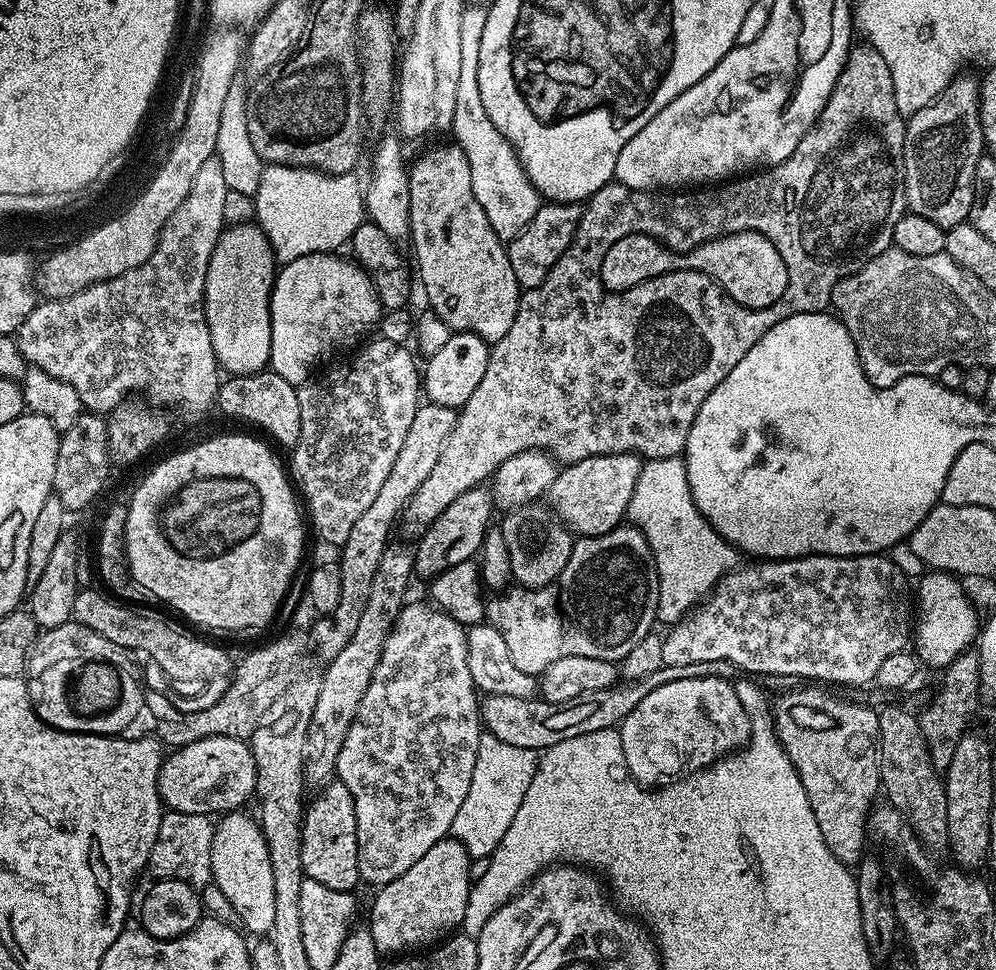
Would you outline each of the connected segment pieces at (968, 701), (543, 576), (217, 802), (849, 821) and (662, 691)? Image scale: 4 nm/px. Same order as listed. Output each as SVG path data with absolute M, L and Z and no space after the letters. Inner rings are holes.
M970 652L961 653L947 663L942 674L942 682L936 694L928 706L917 715L933 768L939 774L945 773L950 766L958 742L967 733L972 714L977 706L980 706L979 657Z
M533 502L515 508L513 512L505 512L502 519L504 521L498 524L498 530L506 538L506 546L510 550L513 581L522 588L541 588L553 584L558 574L562 574L566 562L570 562L573 533L544 502Z
M211 736L198 738L198 742L190 742L182 747L169 751L160 765L160 776L157 778L161 801L173 812L186 814L202 814L211 817L212 812L223 814L234 812L245 807L247 800L256 795L256 763L252 757L252 749L238 736Z
M804 687L808 688L781 691L774 700L776 736L806 790L806 798L810 798L826 846L830 846L838 862L856 866L865 859L868 814L877 803L876 795L879 797L882 792L877 760L878 712L844 696L835 696L835 691L827 687Z
M707 676L679 679L678 682L664 683L658 689L652 690L626 716L618 731L622 738L628 772L639 784L652 788L661 783L660 778L676 778L709 768L732 752L739 751L747 745L752 734L752 723L738 698L735 685L717 676Z

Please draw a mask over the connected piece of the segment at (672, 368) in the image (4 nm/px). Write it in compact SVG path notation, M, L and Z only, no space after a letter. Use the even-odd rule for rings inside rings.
M867 42L853 43L848 50L848 57L844 63L842 74L822 110L822 114L814 122L814 126L804 135L802 142L780 164L774 164L767 170L757 171L755 174L745 175L743 178L733 179L731 182L721 183L719 186L709 187L707 190L696 190L691 194L685 194L683 191L676 190L657 190L655 192L643 192L627 188L625 184L609 182L602 186L594 195L589 196L583 205L580 213L580 221L576 227L574 238L570 246L554 262L554 266L546 274L546 278L537 288L529 288L521 295L520 309L516 311L514 326L501 340L495 341L491 345L486 362L486 374L482 374L482 382L474 389L474 394L465 402L463 408L459 409L456 417L456 425L452 433L446 438L446 446L442 446L442 454L438 454L438 462L434 470L430 470L426 482L418 486L418 490L408 499L408 505L404 507L402 513L403 523L408 523L416 531L416 534L423 533L424 529L429 528L458 498L458 494L466 494L466 490L479 488L485 482L491 481L496 475L498 466L506 462L506 458L514 458L514 454L522 454L526 450L539 448L540 451L548 453L555 458L561 465L576 464L582 458L591 456L605 456L606 454L626 454L634 452L644 460L657 460L658 458L670 458L671 456L680 456L686 446L686 438L690 434L690 426L694 426L694 418L706 402L710 390L746 358L746 350L766 334L778 322L790 318L794 314L803 312L822 312L832 303L832 291L834 286L843 278L851 276L870 258L882 254L886 249L893 247L892 231L901 216L906 212L906 201L904 199L904 130L906 127L906 117L898 110L898 102L894 102L894 78L890 78L890 66L886 66L886 58L878 54L871 44ZM632 232L647 232L661 244L676 250L679 244L683 242L684 235L698 236L697 239L705 240L718 236L723 236L730 232L760 232L769 240L774 242L778 254L782 254L786 262L788 271L788 285L778 302L774 302L769 308L744 308L734 298L730 298L727 292L716 283L712 277L707 276L705 272L689 272L687 270L677 270L667 272L664 276L655 276L638 286L634 286L625 292L610 292L600 281L600 271L602 270L602 258L606 258L606 250L618 242L618 238L626 238Z

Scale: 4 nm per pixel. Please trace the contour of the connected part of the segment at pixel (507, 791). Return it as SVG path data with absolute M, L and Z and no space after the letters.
M491 734L481 735L478 742L478 758L474 762L474 778L470 789L452 823L451 835L468 851L469 857L491 856L504 834L514 822L518 808L534 782L538 752L534 748L512 746Z

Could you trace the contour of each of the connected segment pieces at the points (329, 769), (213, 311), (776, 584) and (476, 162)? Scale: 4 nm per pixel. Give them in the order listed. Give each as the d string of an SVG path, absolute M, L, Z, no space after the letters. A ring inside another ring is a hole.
M389 543L382 554L382 562L378 562L370 598L366 598L366 610L362 610L358 627L350 642L342 646L334 659L327 661L325 668L328 669L320 676L318 702L314 706L314 718L310 718L304 751L304 779L309 785L323 786L336 776L338 750L342 750L342 742L346 742L346 730L350 730L350 722L354 722L354 714L358 714L362 694L366 694L366 686L370 686L370 678L382 658L382 648L386 646L390 630L409 599L408 583L411 580L414 580L413 549L404 544Z
M233 223L225 227L221 232L218 242L214 246L214 254L210 254L210 266L206 270L206 286L204 287L204 313L206 322L210 330L210 342L214 346L216 363L220 365L225 373L234 376L253 376L256 372L263 372L269 367L270 358L270 330L272 329L272 319L270 318L270 302L272 301L272 283L276 281L278 271L278 261L276 255L272 253L272 247L268 241L268 236L255 223Z
M877 554L874 556L800 556L796 560L769 560L767 562L748 562L748 565L737 566L732 571L727 572L720 581L716 584L715 588L708 593L706 599L697 604L688 615L683 616L680 621L674 625L671 625L663 633L664 641L662 642L662 662L669 664L670 666L686 666L687 664L693 664L694 662L718 662L719 660L725 660L733 664L741 673L755 674L757 677L763 678L765 676L786 676L789 678L795 678L795 676L805 676L805 681L808 682L823 682L828 686L836 686L832 684L869 684L871 685L875 681L878 669L881 668L882 662L886 658L890 658L890 654L898 654L905 651L909 647L908 644L908 584L909 581L900 573L899 566L892 561L887 555Z
M465 7L462 14L462 74L458 74L458 99L454 102L454 118L451 135L466 154L466 162L472 164L474 194L480 197L482 210L488 211L494 234L502 238L513 235L514 230L525 228L538 214L542 197L540 191L528 181L526 170L520 165L515 150L508 139L490 122L486 106L482 106L482 94L478 94L478 42L488 17L487 7Z

